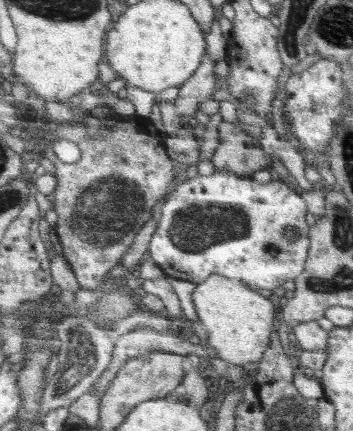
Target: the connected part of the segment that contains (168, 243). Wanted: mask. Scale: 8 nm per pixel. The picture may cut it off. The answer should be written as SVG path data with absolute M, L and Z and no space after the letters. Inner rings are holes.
M214 170L212 175L198 175L185 180L164 200L158 228L149 244L147 256L152 257L166 277L199 284L210 275L217 274L248 286L273 290L288 279L294 281L294 277L298 278L305 271L309 258L308 249L312 246L306 213L308 211L304 199L296 191L290 191L290 187L286 187L286 181L277 176L262 184L252 177L242 178L230 170ZM286 227L297 229L297 241L290 242L284 236Z

